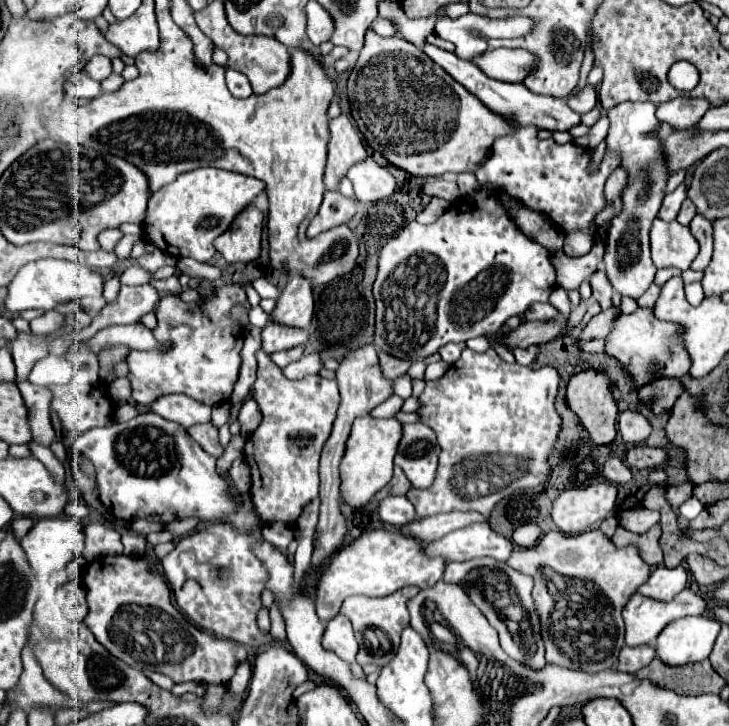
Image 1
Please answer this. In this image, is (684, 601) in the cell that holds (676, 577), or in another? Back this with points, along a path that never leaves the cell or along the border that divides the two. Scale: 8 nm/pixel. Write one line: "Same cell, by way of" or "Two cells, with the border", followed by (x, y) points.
Two cells, with the border (638, 591), (647, 598), (668, 602), (673, 600), (673, 598), (677, 594), (679, 594), (679, 592), (682, 592), (686, 587), (689, 587)

